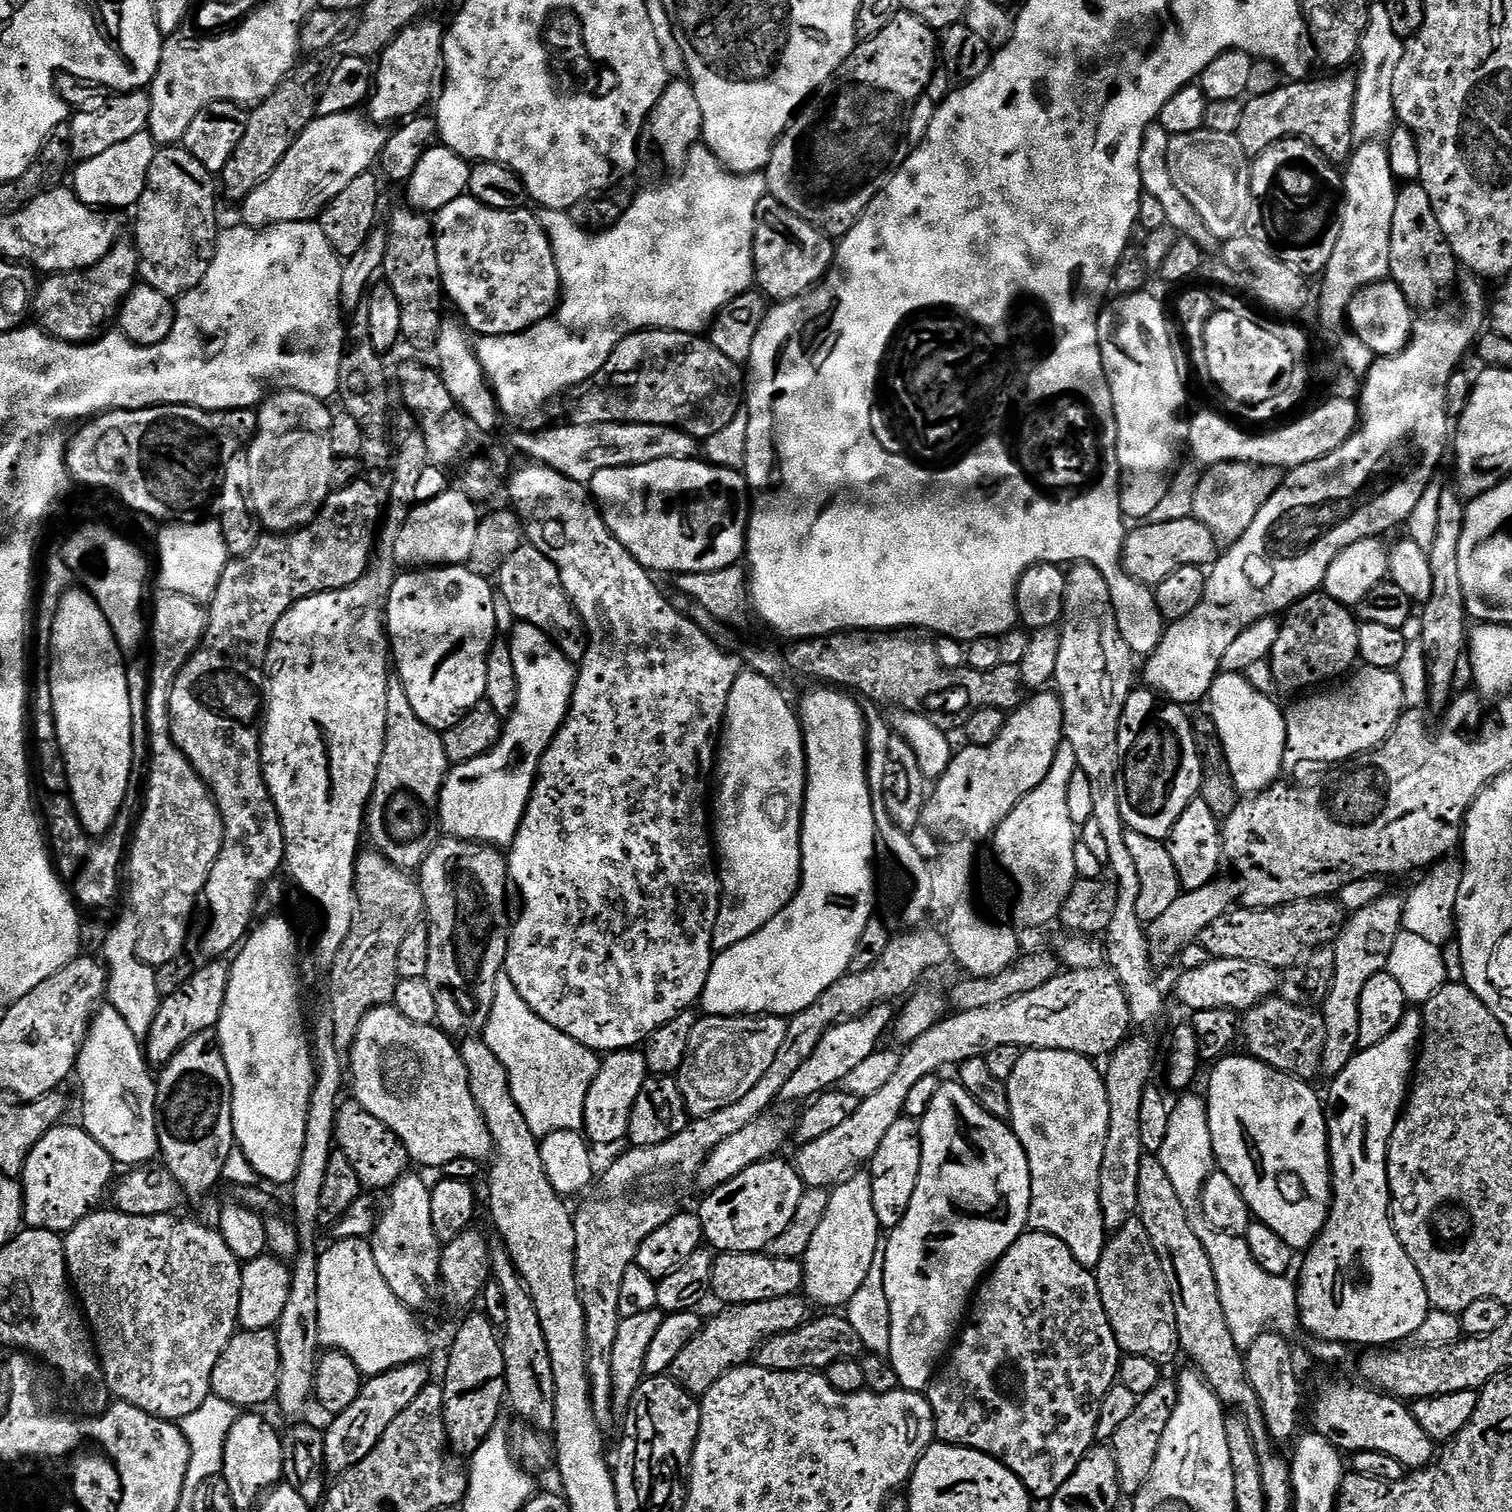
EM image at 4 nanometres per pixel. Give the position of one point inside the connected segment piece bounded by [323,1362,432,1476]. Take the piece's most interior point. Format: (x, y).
(351, 1435)

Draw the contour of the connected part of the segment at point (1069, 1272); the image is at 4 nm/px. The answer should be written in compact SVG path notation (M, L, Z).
M1025 1231L1024 1235L1016 1239L1014 1246L1010 1246L1010 1250L1002 1254L1000 1261L992 1265L988 1275L984 1277L971 1301L966 1323L959 1329L958 1339L951 1345L942 1367L928 1385L926 1395L936 1423L935 1439L942 1444L959 1444L961 1448L973 1448L994 1457L1022 1481L1029 1496L1037 1501L1051 1501L1058 1486L1062 1486L1062 1482L1066 1482L1066 1478L1074 1474L1078 1462L1082 1462L1084 1455L1097 1443L1096 1427L1102 1398L1106 1398L1106 1390L1110 1390L1110 1386L1117 1383L1121 1359L1122 1353L1114 1338L1114 1330L1106 1318L1106 1310L1102 1306L1095 1275L1089 1269L1083 1268L1078 1258L1074 1258L1074 1254L1070 1254L1066 1242L1045 1232Z

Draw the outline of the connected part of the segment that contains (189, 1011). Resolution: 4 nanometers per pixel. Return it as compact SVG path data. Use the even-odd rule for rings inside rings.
M223 959L207 961L203 965L205 968L197 967L193 971L190 982L186 982L178 994L170 994L161 999L158 1014L142 1044L149 1065L169 1064L187 1040L203 1032L211 1032L219 1025L230 975L229 965L224 963Z

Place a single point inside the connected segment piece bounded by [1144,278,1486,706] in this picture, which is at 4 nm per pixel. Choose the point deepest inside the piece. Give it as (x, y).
(1371, 484)

